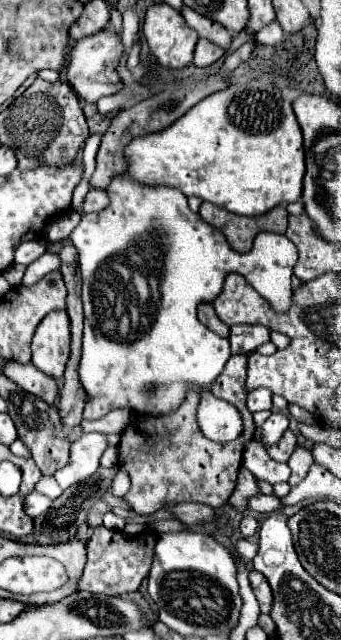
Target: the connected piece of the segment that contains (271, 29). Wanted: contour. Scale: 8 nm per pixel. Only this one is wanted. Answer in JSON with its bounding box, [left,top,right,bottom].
[256,21,284,45]

